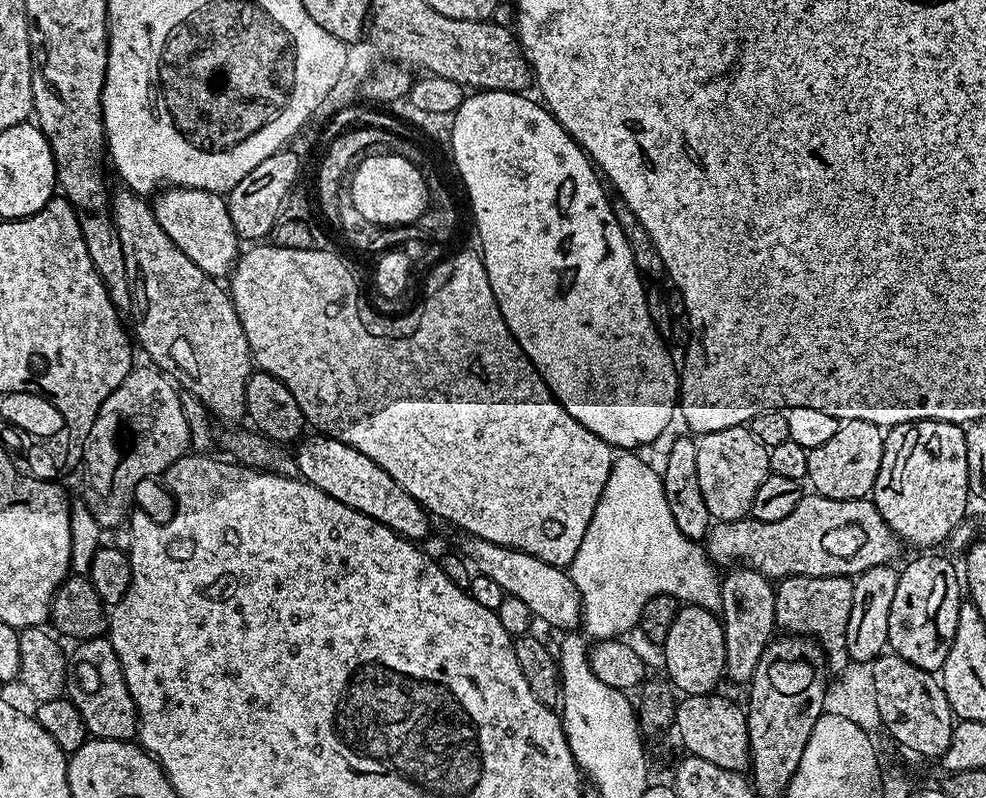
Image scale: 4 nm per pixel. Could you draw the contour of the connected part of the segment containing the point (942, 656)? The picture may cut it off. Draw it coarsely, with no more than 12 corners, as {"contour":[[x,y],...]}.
{"contour":[[946,557],[899,569],[888,648],[936,674],[958,630]]}

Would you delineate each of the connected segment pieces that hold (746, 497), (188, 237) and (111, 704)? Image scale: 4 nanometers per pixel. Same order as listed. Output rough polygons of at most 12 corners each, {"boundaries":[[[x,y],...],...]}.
{"boundaries":[[[747,426],[696,440],[713,521],[743,520],[770,475]],[[165,187],[152,209],[209,278],[242,248],[218,192]],[[112,641],[68,656],[66,696],[89,737],[131,741],[134,698]]]}

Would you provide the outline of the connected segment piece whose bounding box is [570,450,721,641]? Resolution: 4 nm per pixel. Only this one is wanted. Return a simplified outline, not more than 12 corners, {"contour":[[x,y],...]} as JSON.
{"contour":[[632,450],[570,565],[593,641],[674,596],[719,613],[717,565]]}

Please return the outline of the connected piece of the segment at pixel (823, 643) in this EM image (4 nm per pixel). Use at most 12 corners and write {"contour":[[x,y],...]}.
{"contour":[[786,576],[776,626],[816,641],[839,674],[854,583]]}

